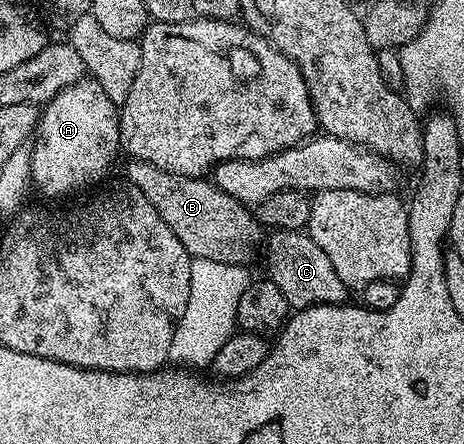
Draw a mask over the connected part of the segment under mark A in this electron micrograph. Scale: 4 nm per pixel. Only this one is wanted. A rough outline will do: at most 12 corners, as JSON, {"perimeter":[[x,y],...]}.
{"perimeter":[[97,80],[59,90],[31,144],[32,187],[69,196],[119,156]]}

